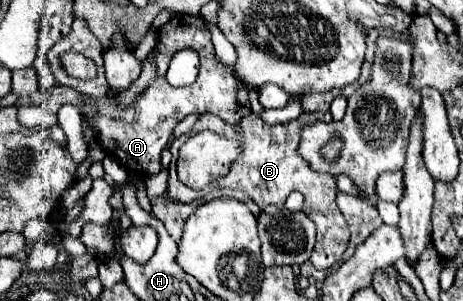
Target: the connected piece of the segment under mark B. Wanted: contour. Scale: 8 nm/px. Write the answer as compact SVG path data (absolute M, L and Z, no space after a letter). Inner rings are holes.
M205 113L187 135L177 137L171 143L171 155L173 155L173 169L175 169L175 159L177 159L177 151L181 147L181 143L195 135L197 131L203 129L211 129L217 135L223 137L241 137L241 153L239 157L233 161L233 169L229 171L229 187L239 189L243 193L247 193L261 209L265 205L283 205L287 195L291 191L301 191L307 197L307 205L303 205L303 211L315 221L317 225L317 243L311 255L311 263L317 269L327 269L331 265L335 265L349 241L349 227L345 223L345 217L341 215L339 207L337 207L337 183L335 183L335 175L331 173L317 173L311 169L311 165L299 155L299 141L301 141L302 127L308 122L331 121L329 113L309 113L302 114L299 119L287 121L287 123L277 123L277 125L265 125L259 115L249 113L247 117L243 117L237 125L229 125L219 117L213 117L211 113ZM263 145L273 145L273 147L263 147Z

